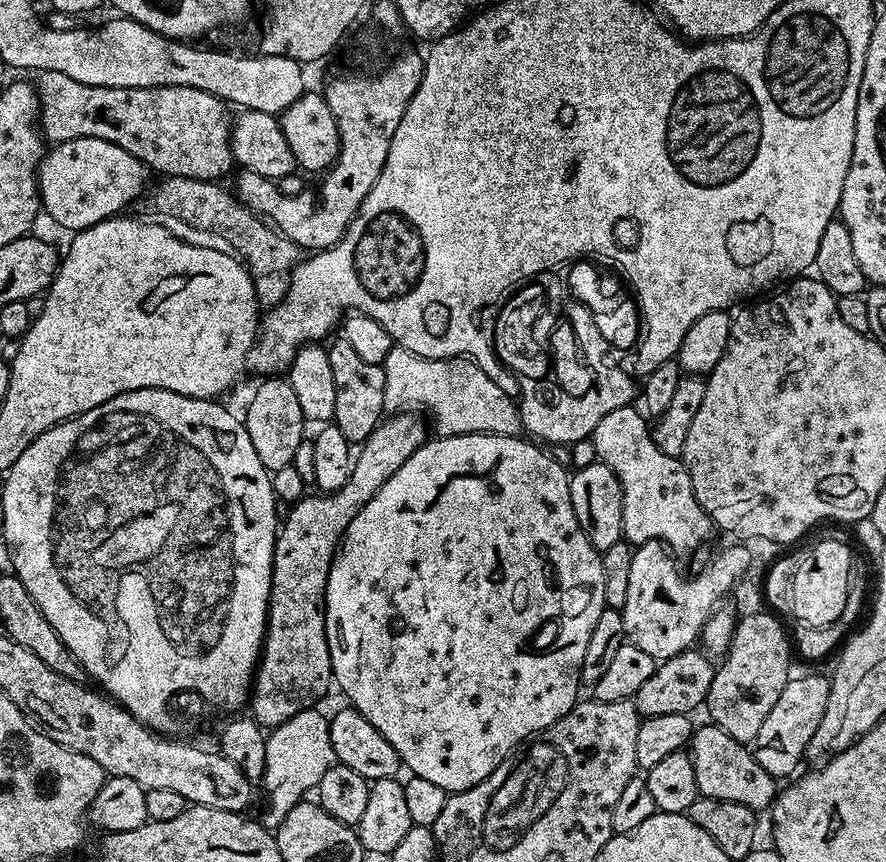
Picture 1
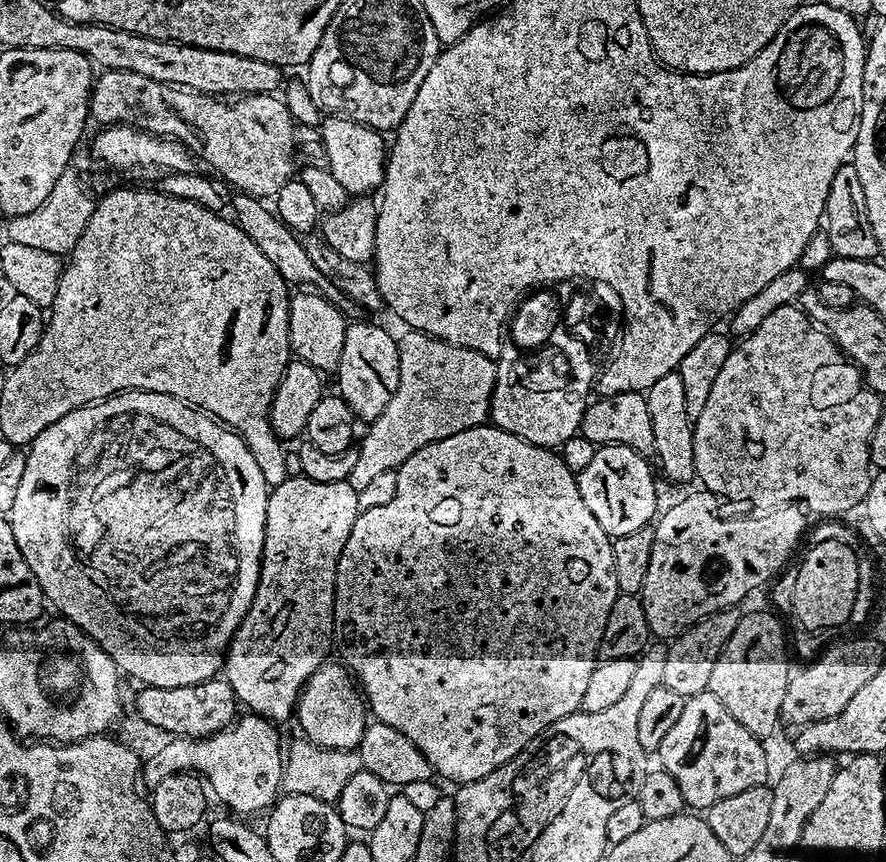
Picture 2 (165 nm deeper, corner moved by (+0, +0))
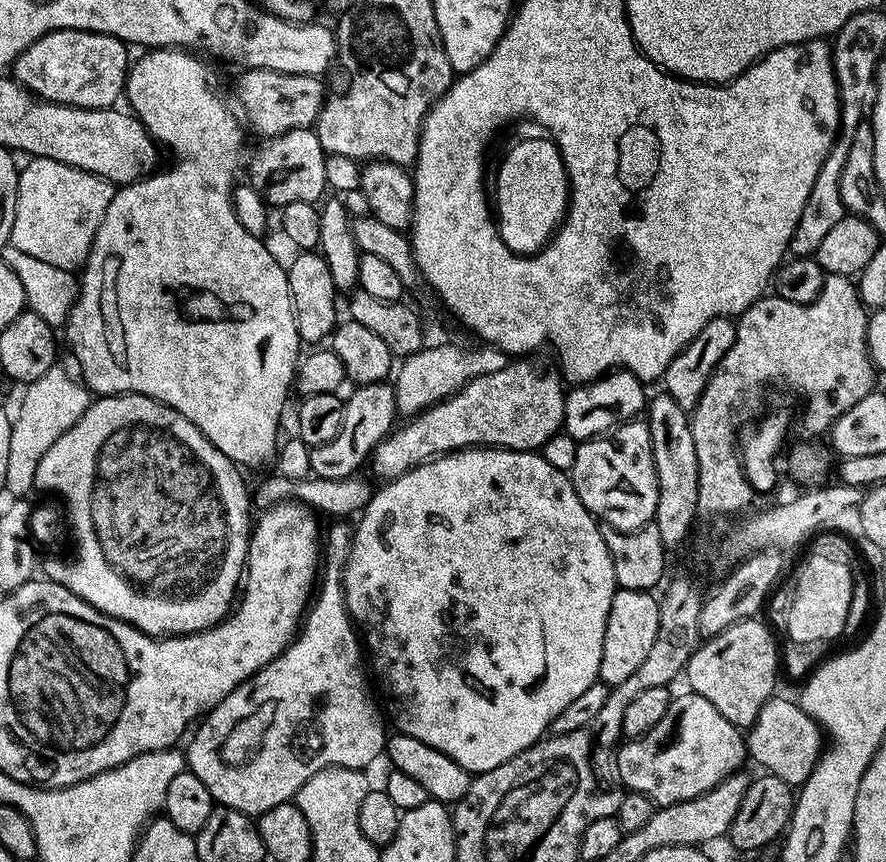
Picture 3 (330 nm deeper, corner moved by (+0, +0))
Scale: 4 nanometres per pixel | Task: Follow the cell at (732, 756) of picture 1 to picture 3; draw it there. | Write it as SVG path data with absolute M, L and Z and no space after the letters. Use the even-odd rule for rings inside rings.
M688 690L685 696L677 695L672 705L662 714L662 722L654 726L639 740L628 740L620 748L616 756L616 772L627 791L646 794L657 806L675 804L677 800L698 798L698 794L706 794L714 786L718 786L728 776L741 771L746 764L746 736L741 729L732 724L706 698Z

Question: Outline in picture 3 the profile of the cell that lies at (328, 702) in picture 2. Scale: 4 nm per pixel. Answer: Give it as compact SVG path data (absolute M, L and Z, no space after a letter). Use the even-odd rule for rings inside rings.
M332 522L332 525L327 525L326 528L326 535L323 537L322 540L322 548L323 551L326 553L326 559L323 561L322 564L322 583L315 589L314 595L309 603L307 615L305 615L301 626L300 631L295 633L292 645L286 649L278 658L274 658L274 662L270 662L265 666L262 670L258 670L255 674L252 675L246 682L242 682L235 688L229 696L226 698L222 698L222 702L217 708L213 708L211 712L208 713L207 716L203 717L199 721L198 727L200 729L197 730L196 733L192 736L192 741L189 742L188 748L186 747L186 768L187 771L192 772L198 778L202 778L202 786L206 786L206 790L210 790L210 794L212 795L213 801L217 805L226 807L226 808L233 808L234 810L238 810L239 812L245 812L246 815L251 816L253 818L259 817L260 813L265 812L266 810L274 810L274 806L278 806L279 804L287 804L289 802L295 801L296 795L298 794L298 790L302 790L302 786L306 786L306 782L310 777L314 774L318 774L323 770L323 768L359 768L361 770L367 769L367 764L372 764L375 762L376 759L381 759L382 753L385 751L386 748L386 731L384 732L384 720L385 717L382 715L382 708L381 705L378 703L376 705L376 700L372 697L372 692L368 689L368 680L364 677L364 668L366 664L365 657L362 655L362 640L361 637L358 635L358 629L355 624L352 622L352 616L348 613L348 607L346 606L346 602L344 601L344 586L342 583L342 569L344 567L344 563L348 560L348 551L350 550L350 546L352 545L352 534L354 528L351 523L348 522Z

